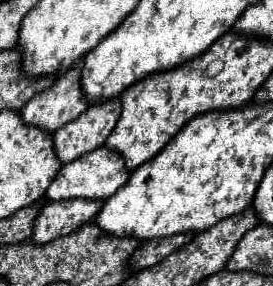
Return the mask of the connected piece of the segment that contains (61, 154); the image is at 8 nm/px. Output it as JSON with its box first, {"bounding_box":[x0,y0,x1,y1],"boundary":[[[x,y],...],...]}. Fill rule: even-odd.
{"bounding_box":[53,98,121,164],"boundary":[[[113,98],[89,108],[71,124],[65,124],[53,132],[53,150],[61,164],[69,164],[105,144],[121,114],[121,100]]]}

